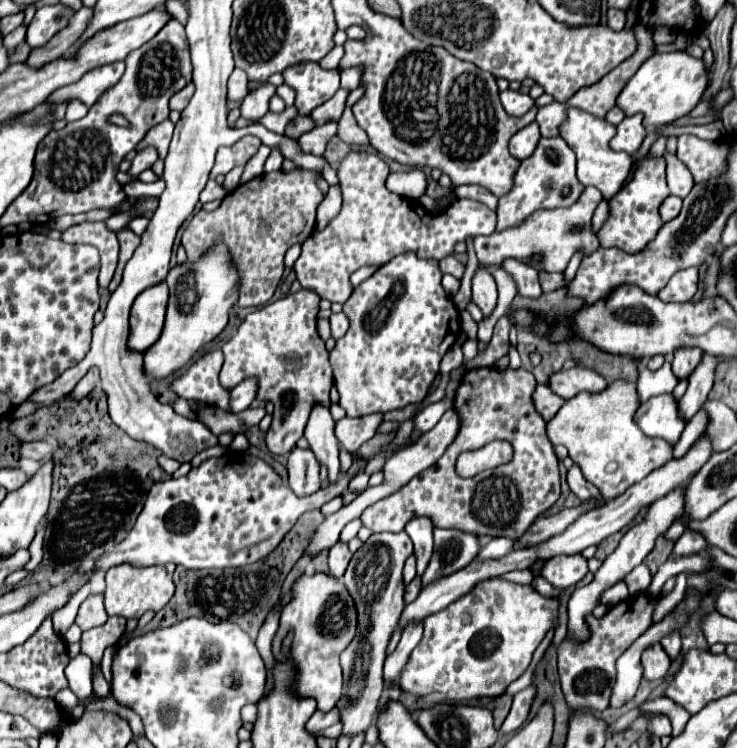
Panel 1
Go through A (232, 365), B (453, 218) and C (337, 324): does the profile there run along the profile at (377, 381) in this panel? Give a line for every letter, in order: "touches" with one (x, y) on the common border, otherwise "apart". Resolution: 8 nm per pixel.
A: touches (331, 368)
B: touches (409, 252)
C: touches (348, 327)

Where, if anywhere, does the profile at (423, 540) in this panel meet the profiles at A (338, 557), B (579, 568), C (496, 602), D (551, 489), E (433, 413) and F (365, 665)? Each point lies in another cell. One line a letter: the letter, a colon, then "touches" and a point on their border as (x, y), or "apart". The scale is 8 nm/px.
A: apart
B: apart
C: apart
D: touches (421, 516)
E: apart
F: touches (410, 540)

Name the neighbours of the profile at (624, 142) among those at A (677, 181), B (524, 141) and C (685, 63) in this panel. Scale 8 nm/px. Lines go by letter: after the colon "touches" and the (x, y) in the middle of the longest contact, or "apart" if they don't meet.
A: apart
B: apart
C: touches (642, 119)

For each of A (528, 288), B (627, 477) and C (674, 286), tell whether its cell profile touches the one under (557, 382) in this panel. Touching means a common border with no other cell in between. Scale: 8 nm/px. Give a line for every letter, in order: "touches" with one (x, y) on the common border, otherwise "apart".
A: apart
B: touches (588, 392)
C: apart

